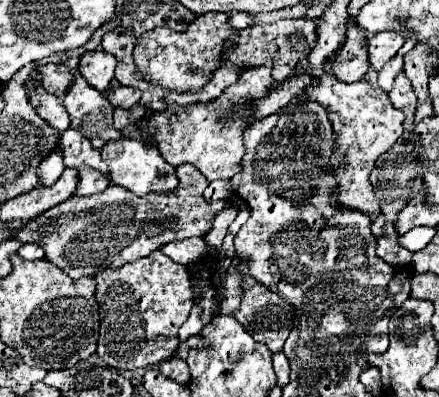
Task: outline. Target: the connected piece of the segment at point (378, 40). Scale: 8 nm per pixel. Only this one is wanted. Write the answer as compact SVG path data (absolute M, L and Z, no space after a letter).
M392 30L372 36L368 40L368 62L370 62L370 68L380 72L382 66L402 48L402 44L404 44L404 36L392 32Z

